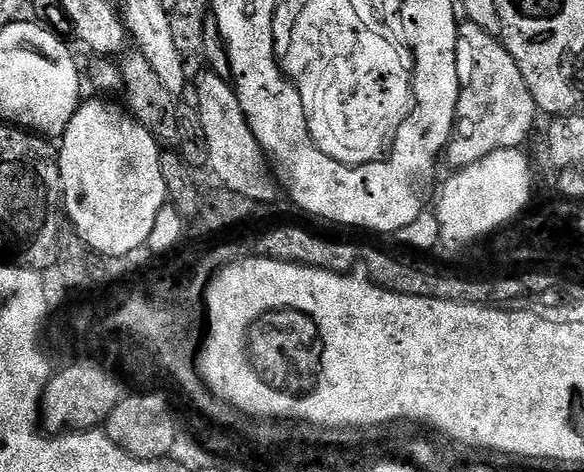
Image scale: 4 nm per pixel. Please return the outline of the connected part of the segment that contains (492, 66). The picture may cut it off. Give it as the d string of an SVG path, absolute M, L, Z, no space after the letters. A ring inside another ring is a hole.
M460 22L457 37L457 81L459 100L455 127L447 144L445 163L451 169L462 169L505 149L519 149L535 127L537 108L517 61L496 36L485 33L479 25Z

